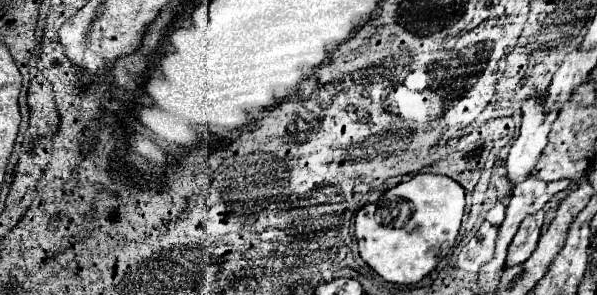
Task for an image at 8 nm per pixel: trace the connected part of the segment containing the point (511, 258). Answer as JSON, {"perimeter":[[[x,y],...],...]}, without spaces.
{"perimeter":[[[538,210],[536,214],[530,214],[530,218],[522,220],[522,226],[518,228],[510,248],[508,248],[508,258],[506,258],[506,268],[518,266],[530,258],[530,254],[536,250],[540,230],[544,224],[544,210]]]}

